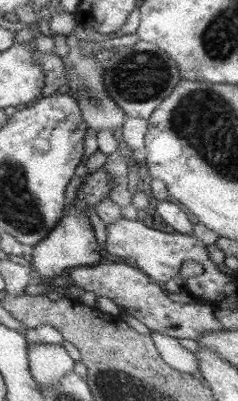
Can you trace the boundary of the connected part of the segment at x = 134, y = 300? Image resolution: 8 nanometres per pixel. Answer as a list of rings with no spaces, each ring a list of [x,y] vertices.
[[[126,263],[99,264],[98,266],[78,266],[68,270],[70,282],[89,290],[94,294],[110,298],[119,310],[127,316],[133,316],[150,331],[163,332],[172,338],[192,338],[196,340],[203,332],[220,331],[222,325],[214,317],[214,308],[210,304],[178,303],[168,297],[163,285],[154,282],[137,267]]]

